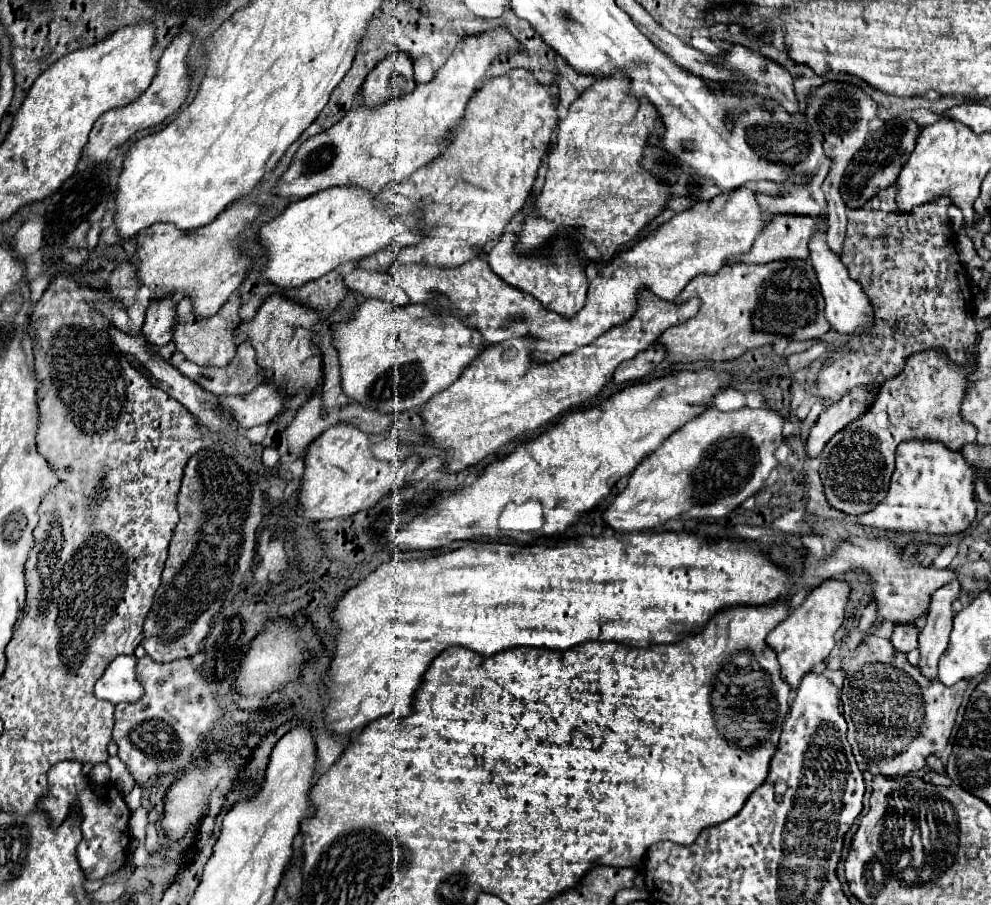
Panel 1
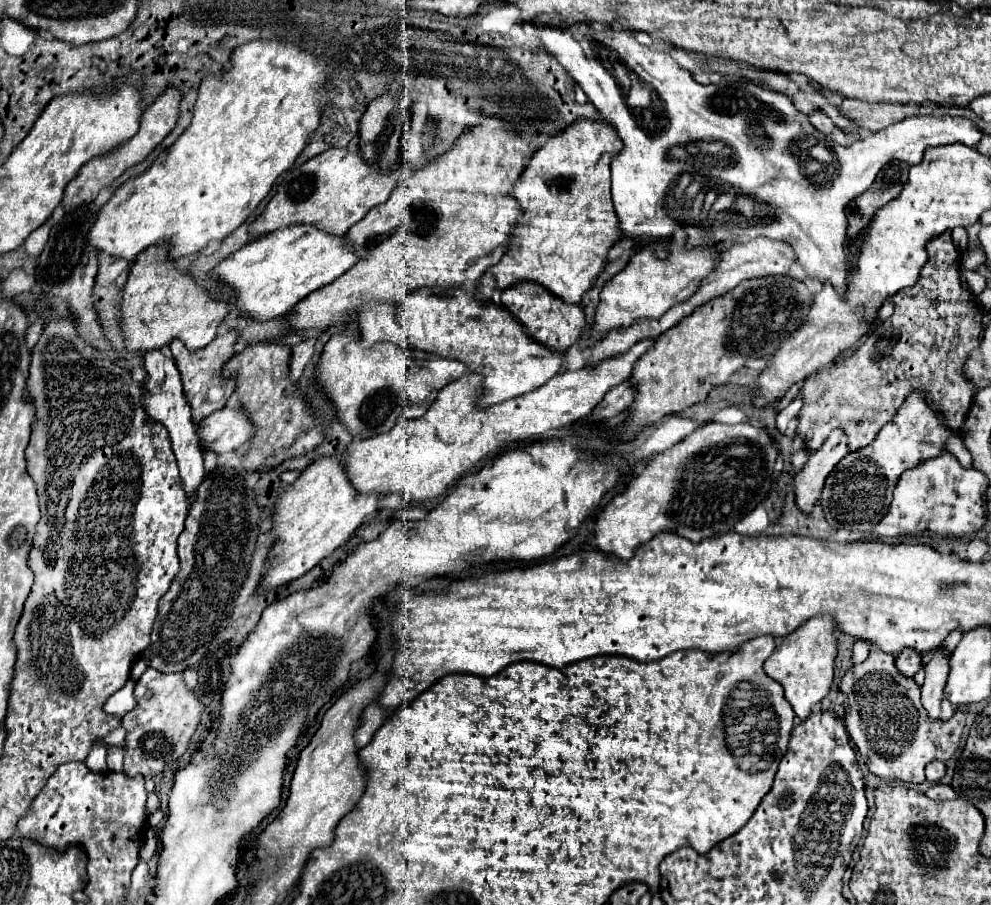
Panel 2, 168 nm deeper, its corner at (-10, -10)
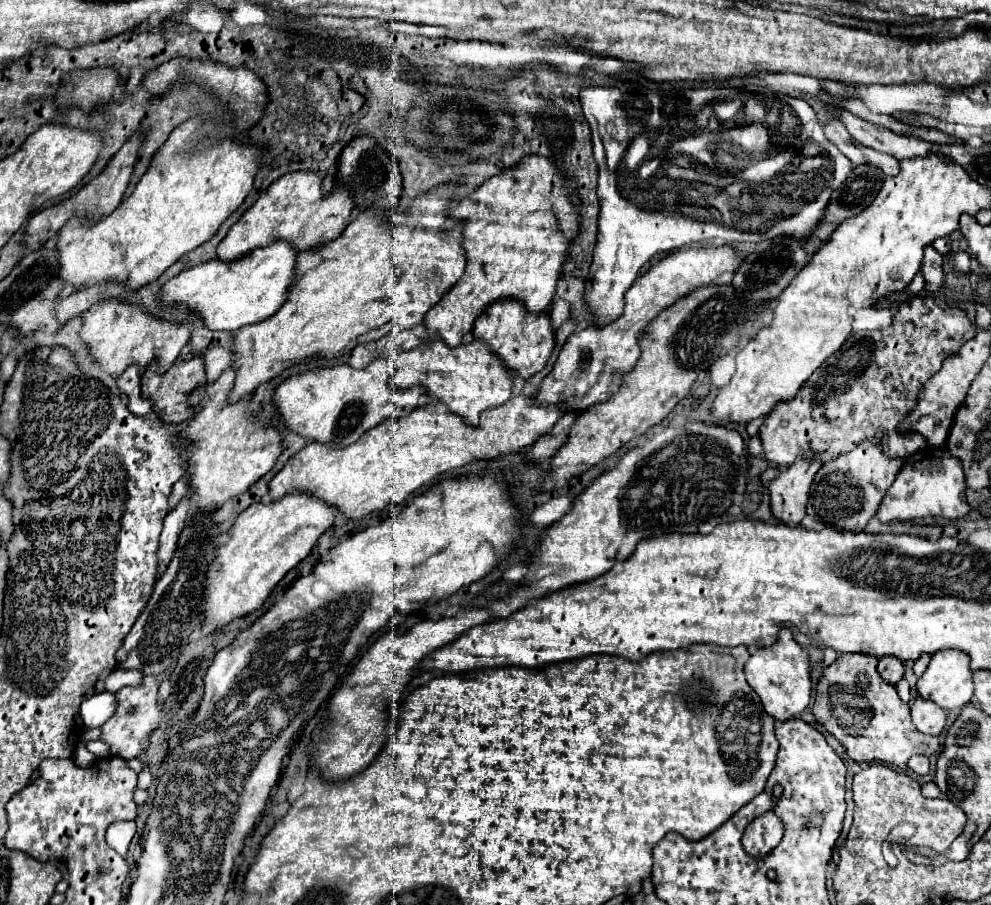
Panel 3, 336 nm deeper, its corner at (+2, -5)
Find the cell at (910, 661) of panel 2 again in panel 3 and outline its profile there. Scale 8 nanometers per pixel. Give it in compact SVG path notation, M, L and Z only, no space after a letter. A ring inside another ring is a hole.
M886 656L878 664L878 672L888 684L898 684L898 680L902 680L904 676L904 664L902 660L896 660L894 656Z

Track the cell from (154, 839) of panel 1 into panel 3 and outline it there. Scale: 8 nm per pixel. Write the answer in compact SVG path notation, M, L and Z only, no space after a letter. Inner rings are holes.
M116 822L106 830L106 842L122 856L126 856L134 832L136 832L136 822Z

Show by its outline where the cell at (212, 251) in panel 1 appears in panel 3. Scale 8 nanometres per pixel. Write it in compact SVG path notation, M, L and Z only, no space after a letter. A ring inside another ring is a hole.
M104 300L94 304L90 310L82 314L82 330L80 340L90 350L92 362L100 366L110 376L120 376L130 364L138 364L146 368L152 360L158 362L158 372L166 372L170 364L174 364L180 350L188 344L192 324L172 324L166 320L158 320L138 310L134 304Z

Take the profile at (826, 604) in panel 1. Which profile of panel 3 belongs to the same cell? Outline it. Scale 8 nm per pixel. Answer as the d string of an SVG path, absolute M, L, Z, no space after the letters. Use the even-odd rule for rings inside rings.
M782 630L778 642L768 648L756 648L744 666L746 680L750 688L760 696L760 702L774 720L796 718L810 702L812 682L808 674L808 652L792 638L790 630Z

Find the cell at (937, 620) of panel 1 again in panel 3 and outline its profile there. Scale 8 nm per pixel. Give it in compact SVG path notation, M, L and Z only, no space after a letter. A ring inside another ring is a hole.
M916 696L912 704L912 724L922 734L938 736L946 724L946 714L934 702L922 700L920 696Z

